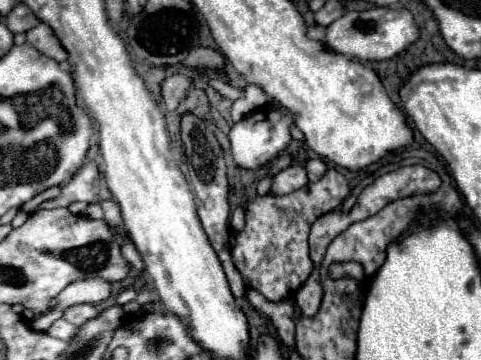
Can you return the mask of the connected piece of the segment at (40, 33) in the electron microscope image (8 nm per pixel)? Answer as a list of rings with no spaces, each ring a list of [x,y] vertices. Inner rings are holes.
[[[40,23],[36,27],[32,27],[26,33],[26,41],[36,47],[40,53],[44,53],[46,57],[52,57],[54,61],[64,61],[68,57],[68,53],[64,51],[64,47],[60,45],[60,41],[54,37],[52,29],[46,23]]]

